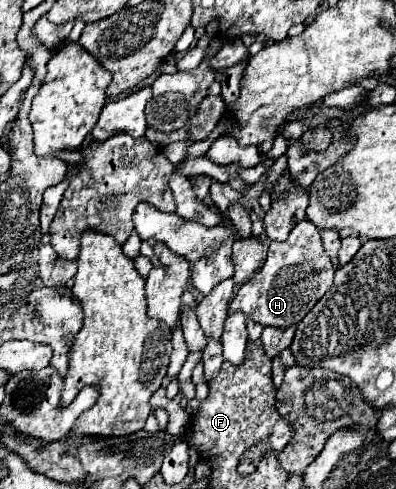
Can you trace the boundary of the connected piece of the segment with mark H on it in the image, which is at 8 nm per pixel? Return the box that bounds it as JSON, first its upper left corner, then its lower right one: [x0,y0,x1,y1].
[227,220,333,326]

